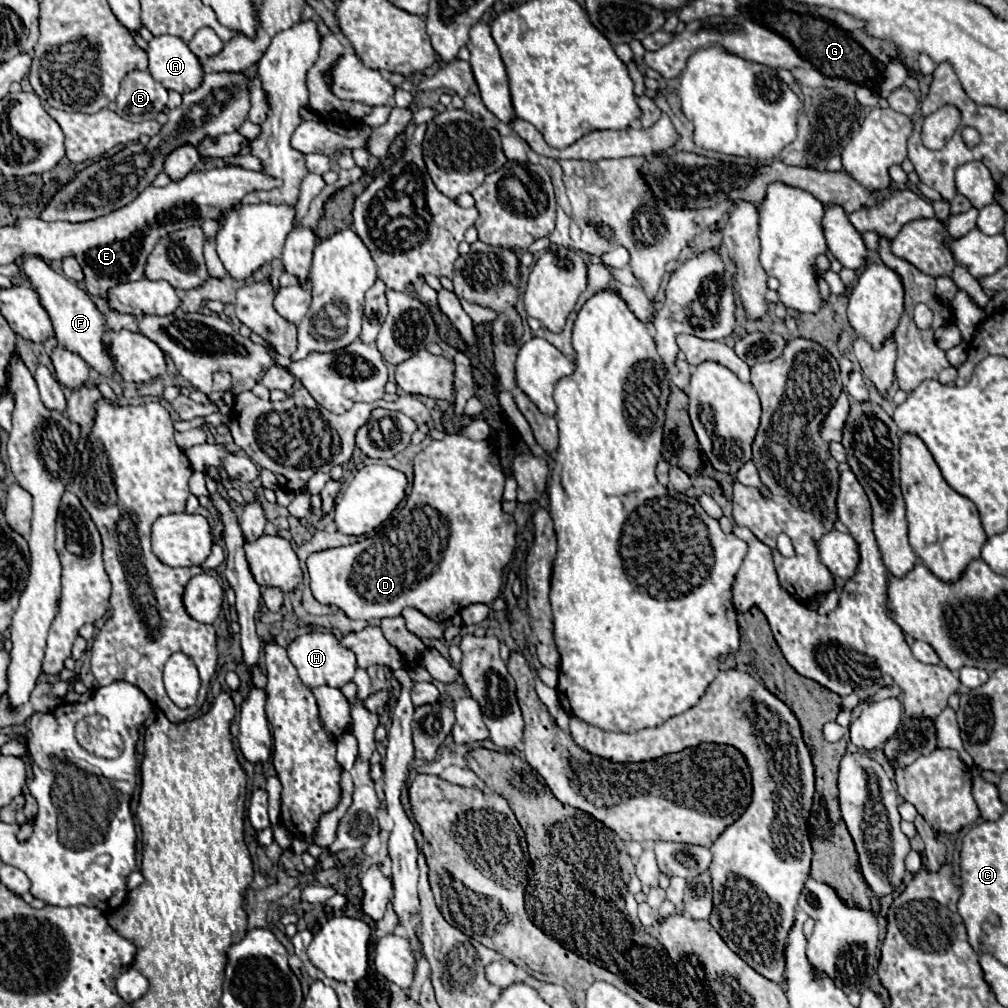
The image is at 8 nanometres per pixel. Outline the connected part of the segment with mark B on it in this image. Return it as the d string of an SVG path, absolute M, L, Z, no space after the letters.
M132 71L120 83L116 113L132 123L156 119L168 103L168 91L148 71Z

